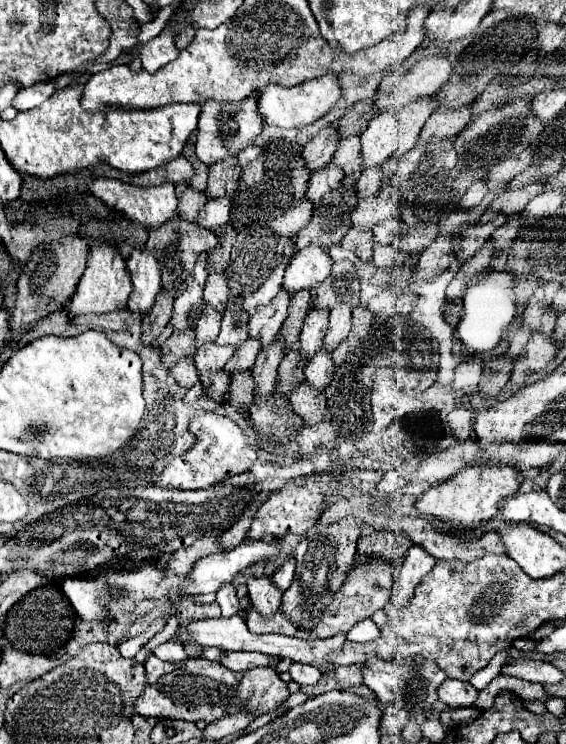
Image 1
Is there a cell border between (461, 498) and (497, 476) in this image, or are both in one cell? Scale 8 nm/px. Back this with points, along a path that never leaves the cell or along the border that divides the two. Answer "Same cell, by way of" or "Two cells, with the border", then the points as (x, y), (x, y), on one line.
Same cell, by way of (481, 494)

